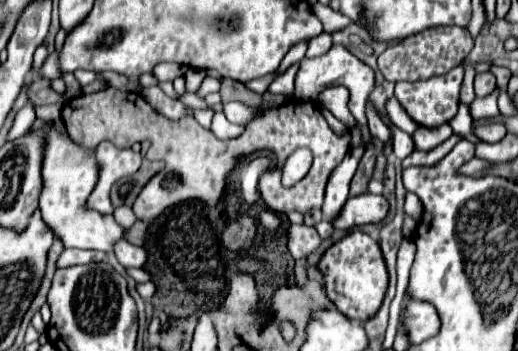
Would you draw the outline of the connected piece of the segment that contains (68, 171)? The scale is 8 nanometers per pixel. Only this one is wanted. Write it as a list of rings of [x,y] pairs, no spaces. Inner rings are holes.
[[[48,123],[48,147],[44,149],[42,163],[42,193],[40,193],[40,213],[48,229],[64,243],[66,249],[94,249],[110,253],[112,245],[124,237],[124,229],[114,221],[112,215],[102,215],[86,207],[88,195],[96,187],[100,163],[96,163],[94,149],[82,147],[62,135],[52,123]]]

